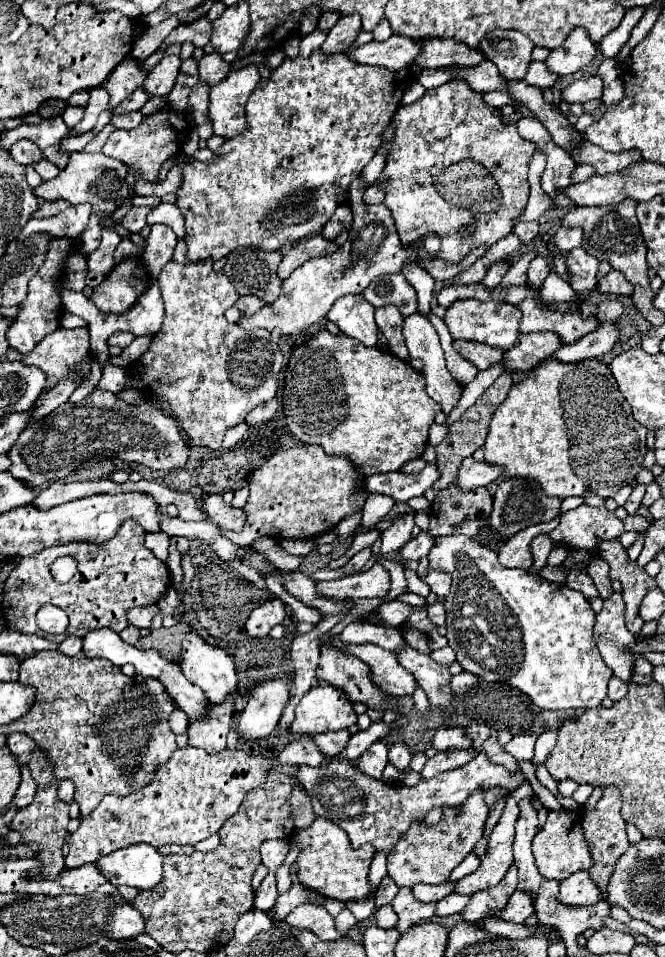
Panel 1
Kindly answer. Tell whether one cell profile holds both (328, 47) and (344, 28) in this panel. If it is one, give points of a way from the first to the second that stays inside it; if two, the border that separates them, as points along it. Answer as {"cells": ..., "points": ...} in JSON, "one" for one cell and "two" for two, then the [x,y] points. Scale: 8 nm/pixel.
{"cells":"one","points":[[341,37]]}

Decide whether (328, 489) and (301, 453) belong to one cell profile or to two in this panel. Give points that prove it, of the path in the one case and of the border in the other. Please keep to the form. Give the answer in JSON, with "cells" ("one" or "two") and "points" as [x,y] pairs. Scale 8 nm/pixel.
{"cells":"one","points":[[309,481]]}

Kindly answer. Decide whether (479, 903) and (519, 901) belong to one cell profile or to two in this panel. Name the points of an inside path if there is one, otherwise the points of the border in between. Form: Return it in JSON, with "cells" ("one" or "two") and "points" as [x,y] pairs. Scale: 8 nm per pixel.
{"cells":"two","points":[[495,913],[504,910],[506,904],[508,903],[508,900],[510,899],[510,896],[517,889]]}

